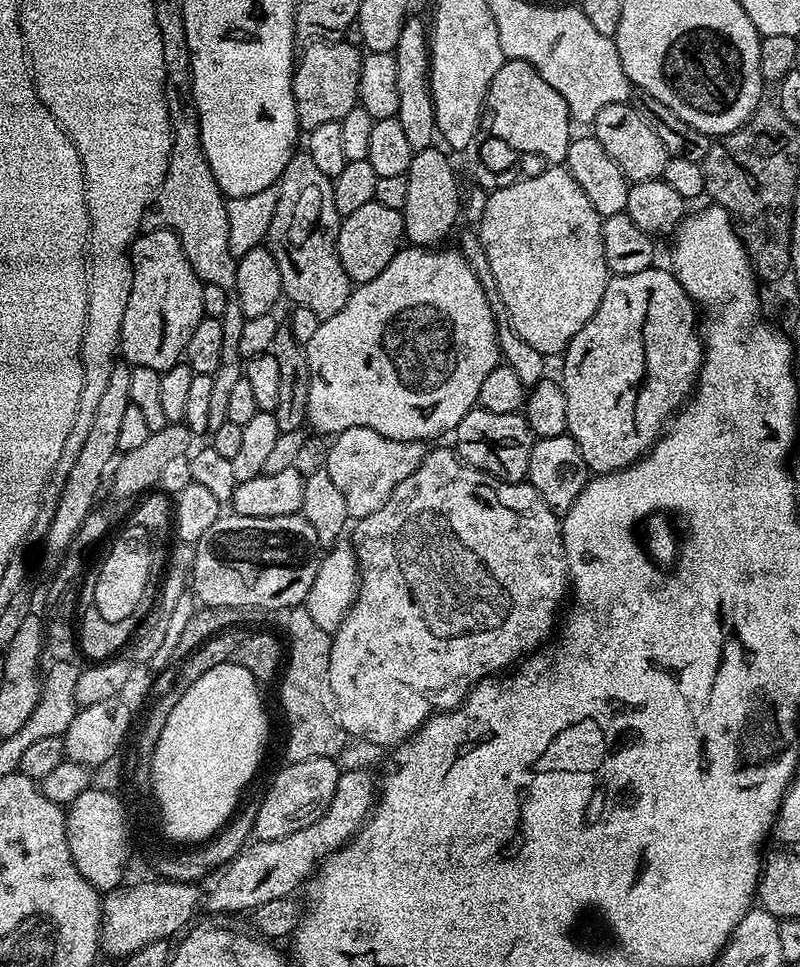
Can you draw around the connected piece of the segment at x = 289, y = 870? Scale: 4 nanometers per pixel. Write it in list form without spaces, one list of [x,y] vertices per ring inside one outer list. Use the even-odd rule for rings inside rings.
[[[352,768],[349,772],[348,769],[341,771],[334,798],[330,806],[326,806],[322,818],[318,818],[318,822],[310,822],[310,826],[302,830],[294,830],[294,834],[286,834],[286,838],[253,839],[245,844],[240,853],[229,864],[224,865],[219,875],[211,881],[212,889],[203,893],[203,911],[208,911],[208,914],[251,914],[265,902],[289,899],[299,884],[301,887],[312,879],[326,857],[343,848],[360,831],[377,799],[378,780],[375,775],[372,777],[364,768]]]

